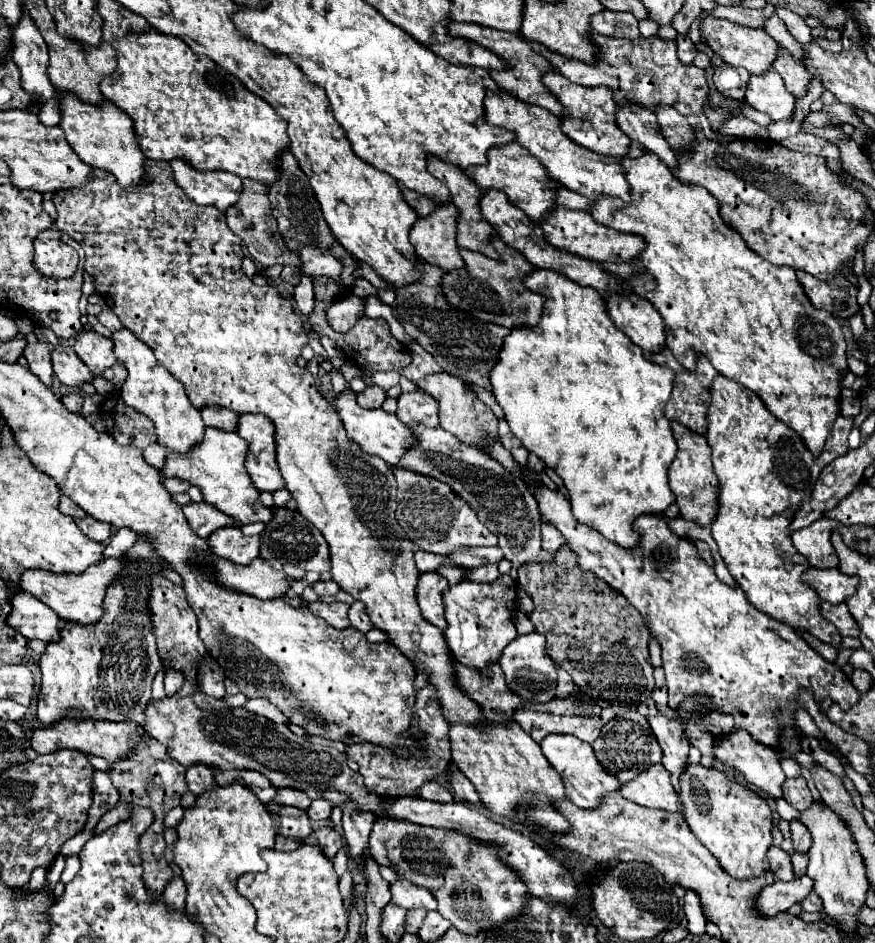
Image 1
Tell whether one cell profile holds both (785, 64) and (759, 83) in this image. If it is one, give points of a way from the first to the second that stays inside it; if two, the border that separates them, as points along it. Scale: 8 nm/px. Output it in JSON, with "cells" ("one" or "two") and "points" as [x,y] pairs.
{"cells":"two","points":[[773,67],[778,71],[778,74],[780,74],[780,76],[784,79],[784,84],[787,86],[787,89],[793,94],[793,97],[795,99]]}

